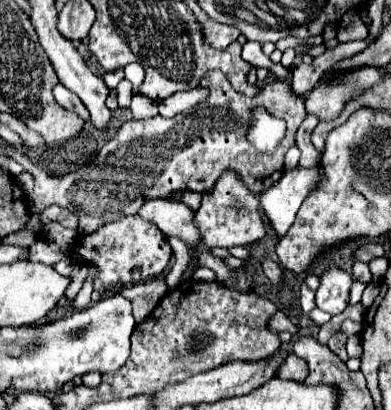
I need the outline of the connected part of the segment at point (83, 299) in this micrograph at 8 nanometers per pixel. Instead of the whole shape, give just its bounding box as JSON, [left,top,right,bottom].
[75,267,95,309]

